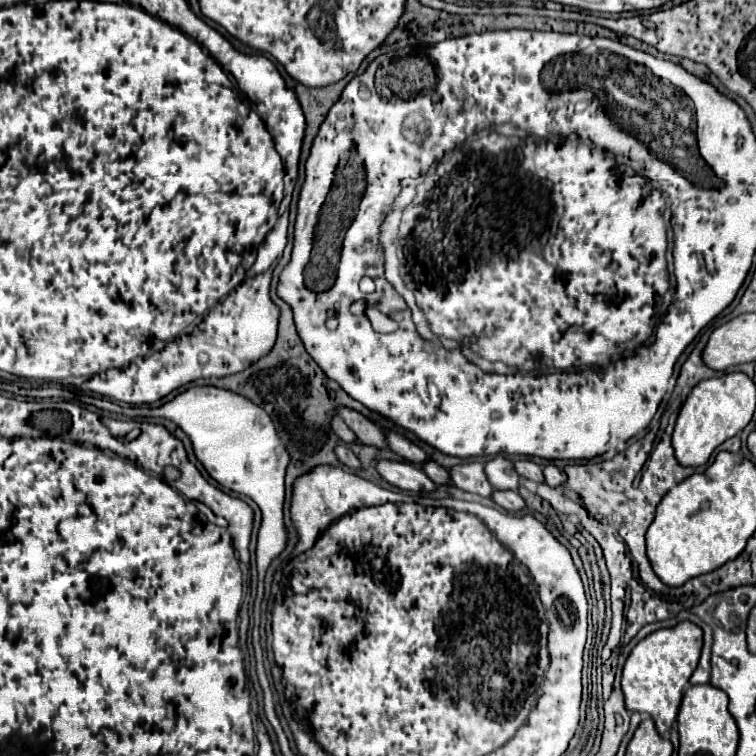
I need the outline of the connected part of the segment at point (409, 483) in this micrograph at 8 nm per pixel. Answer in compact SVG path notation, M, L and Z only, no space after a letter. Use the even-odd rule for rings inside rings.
M378 459L376 461L376 471L394 487L400 487L404 491L414 491L414 493L426 493L434 491L434 483L428 479L428 475L418 467L408 461L388 461L388 459Z

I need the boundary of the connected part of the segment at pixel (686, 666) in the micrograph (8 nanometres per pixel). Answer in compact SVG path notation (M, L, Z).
M682 621L670 629L658 629L644 637L628 655L622 671L622 693L628 711L648 713L660 735L668 733L676 721L682 691L698 665L702 649L702 629L692 621Z

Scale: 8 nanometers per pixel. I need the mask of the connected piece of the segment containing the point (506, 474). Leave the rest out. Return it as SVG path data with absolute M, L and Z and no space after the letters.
M498 455L490 461L486 461L484 471L486 471L486 479L490 481L490 485L494 489L512 489L512 491L518 489L518 475L516 475L510 459Z

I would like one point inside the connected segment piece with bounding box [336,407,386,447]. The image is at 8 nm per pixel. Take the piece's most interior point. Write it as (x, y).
(363, 429)

